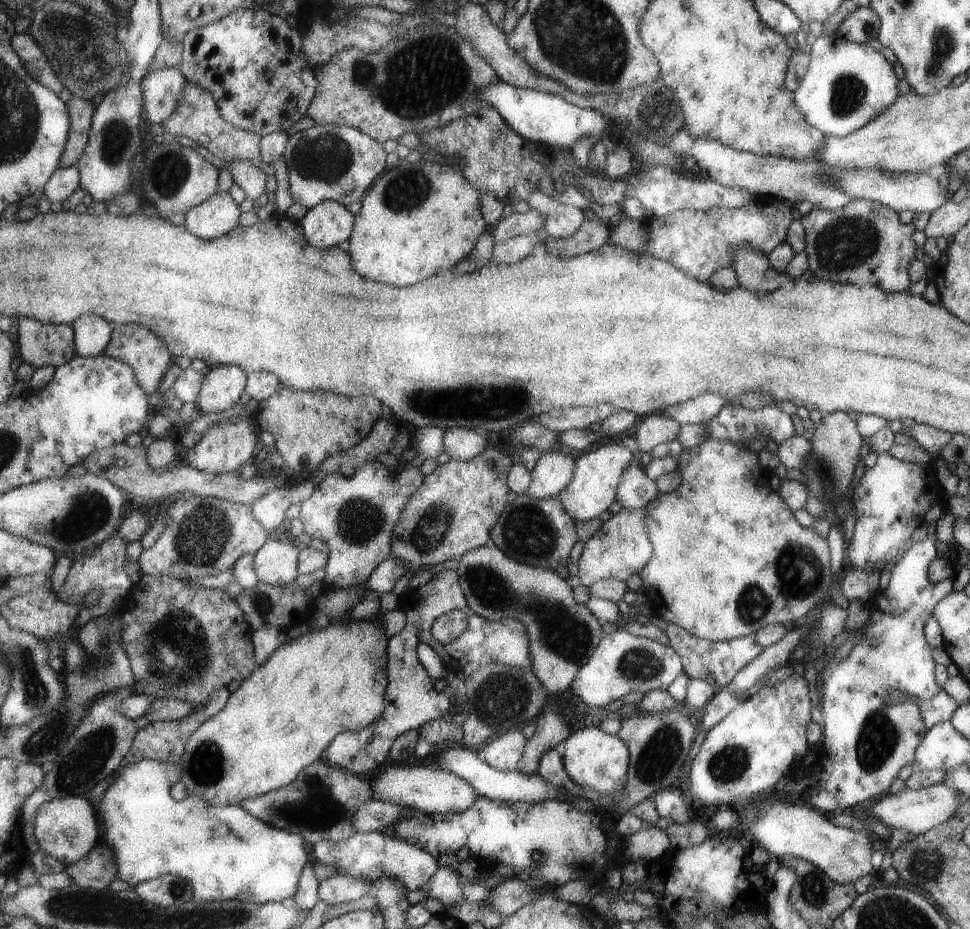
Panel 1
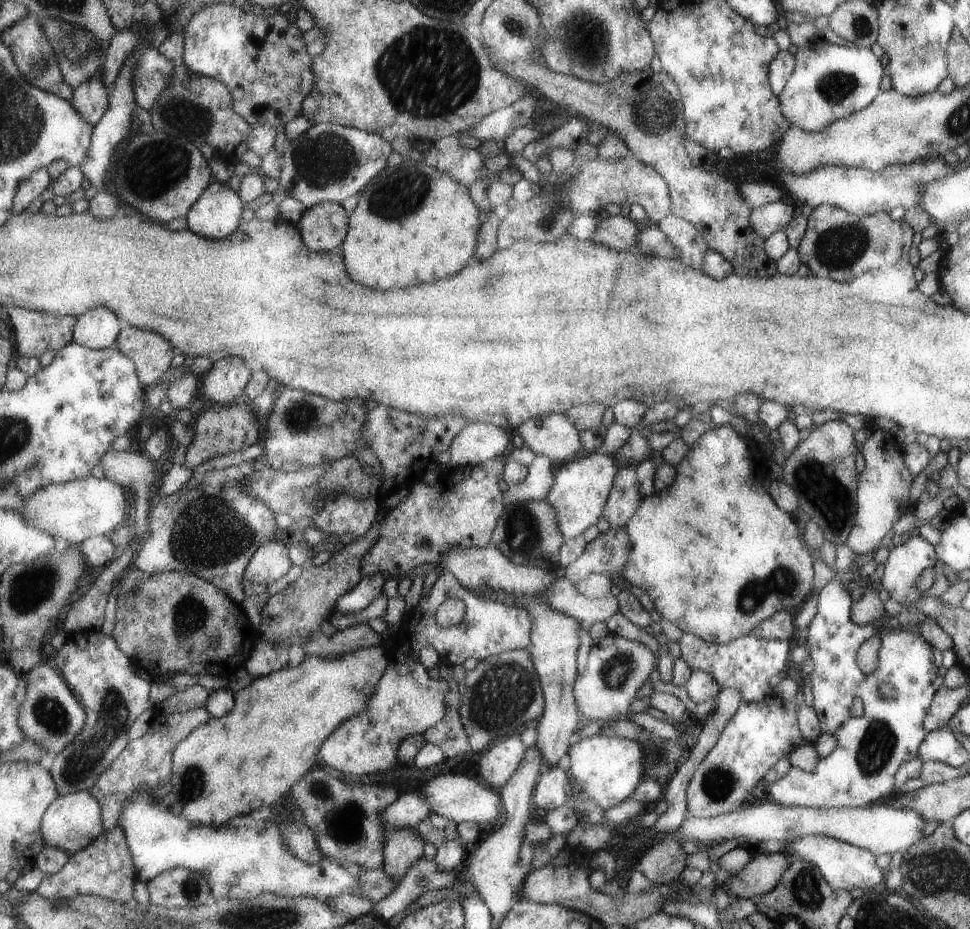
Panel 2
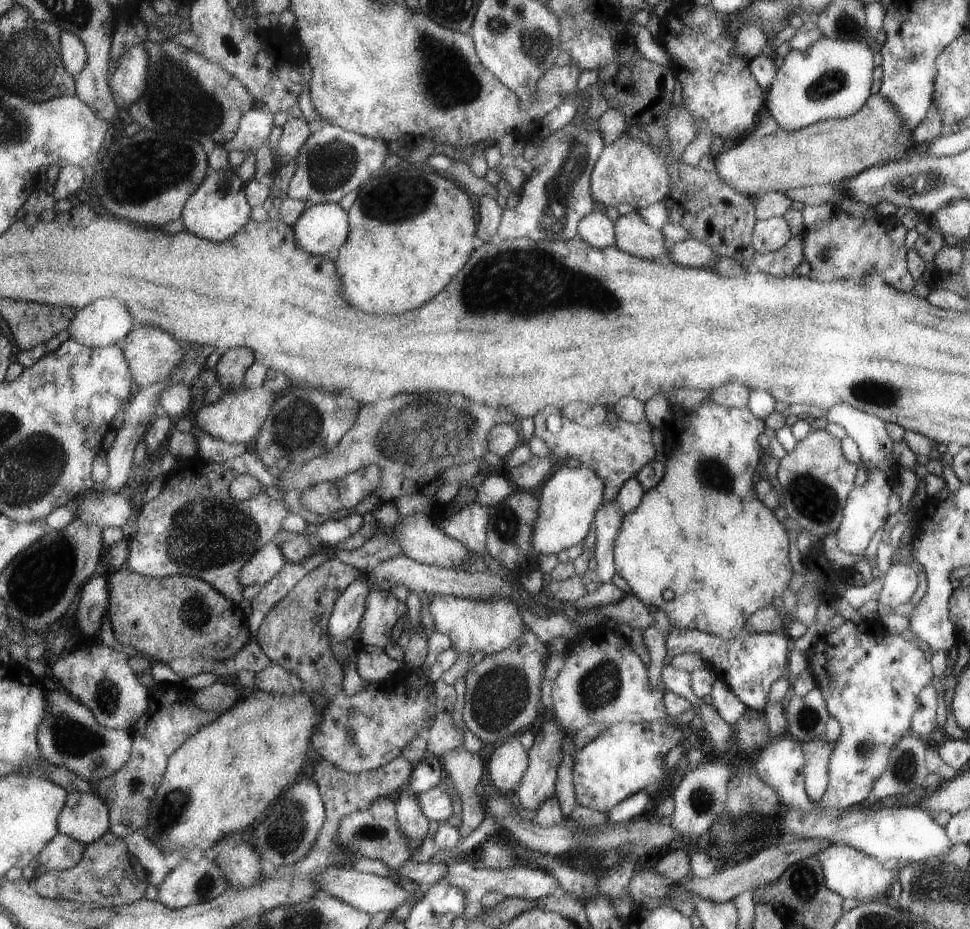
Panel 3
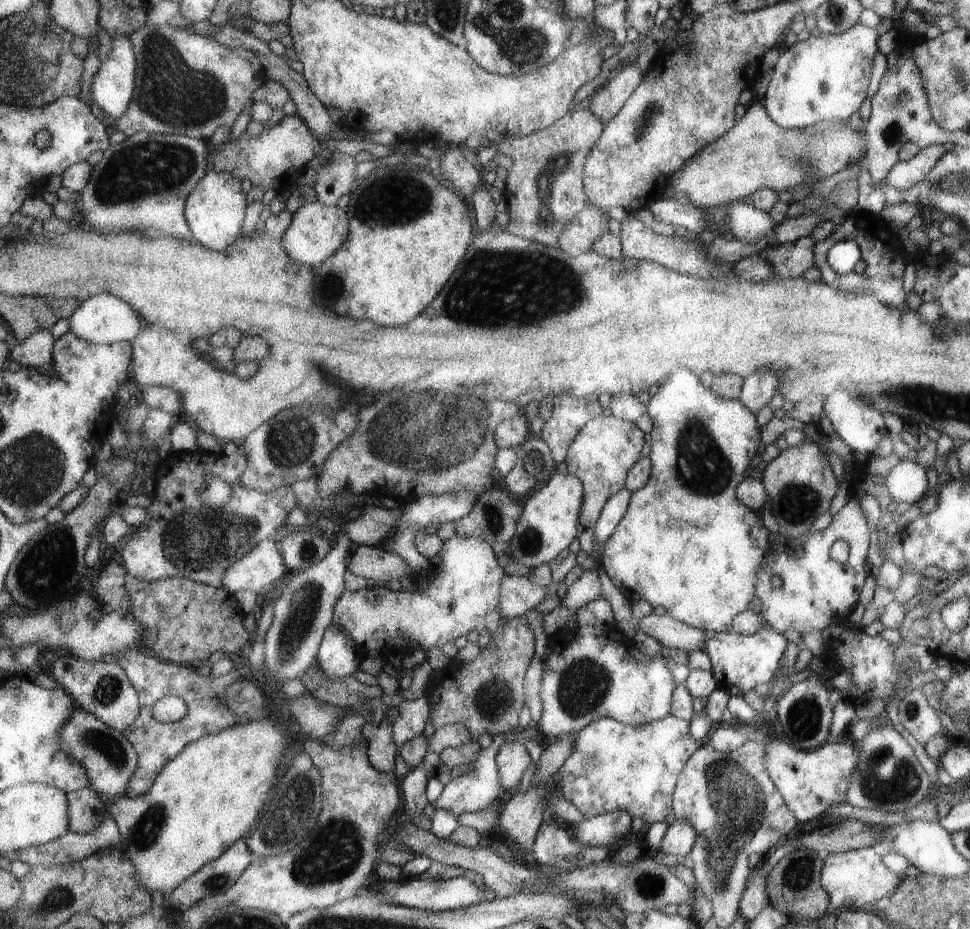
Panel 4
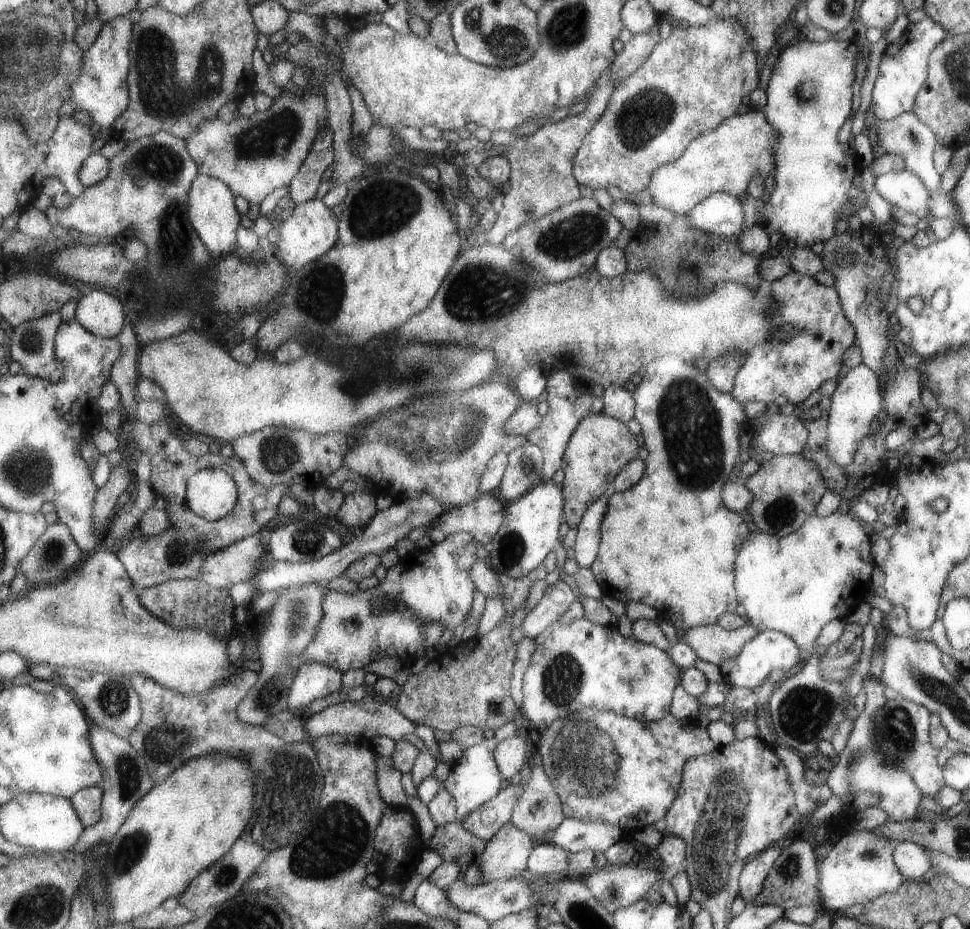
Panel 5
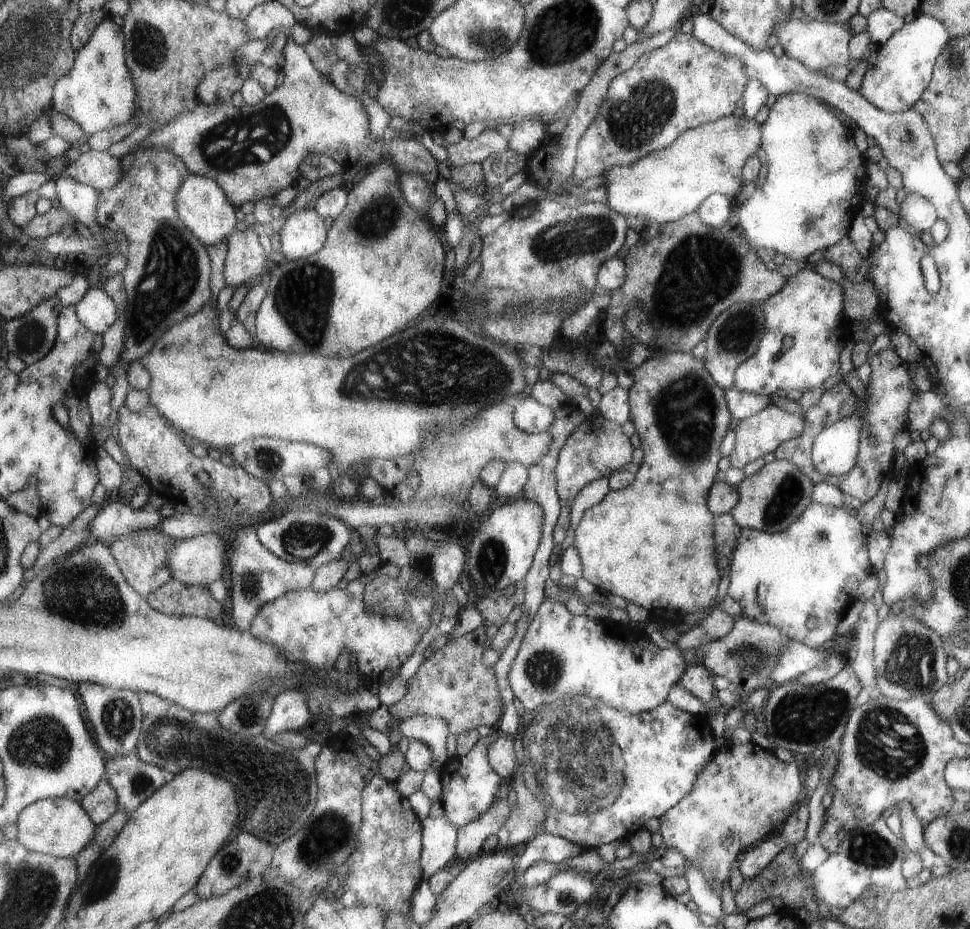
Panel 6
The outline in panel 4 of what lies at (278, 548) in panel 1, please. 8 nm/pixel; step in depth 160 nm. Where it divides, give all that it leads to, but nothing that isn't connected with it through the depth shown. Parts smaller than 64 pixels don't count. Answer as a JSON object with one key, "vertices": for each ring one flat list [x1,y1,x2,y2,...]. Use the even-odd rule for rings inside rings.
{"vertices":[[269,538,260,542,241,560,232,564,225,573,223,582,225,588,231,593,241,589,264,593,288,573,278,542]]}

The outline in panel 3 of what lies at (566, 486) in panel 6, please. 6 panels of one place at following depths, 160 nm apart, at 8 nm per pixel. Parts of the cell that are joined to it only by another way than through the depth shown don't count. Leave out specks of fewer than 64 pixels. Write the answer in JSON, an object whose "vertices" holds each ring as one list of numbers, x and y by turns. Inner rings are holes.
{"vertices":[[545,407,545,412,537,411,534,421,534,434,545,441,553,455,566,460,576,458,581,465,596,470,605,480,605,503,615,501,623,485,635,477,646,464,661,458,651,440,654,426,647,419,638,423,618,419,610,424,607,422,601,426,586,428,569,420,562,414,562,410,557,408,547,410]]}

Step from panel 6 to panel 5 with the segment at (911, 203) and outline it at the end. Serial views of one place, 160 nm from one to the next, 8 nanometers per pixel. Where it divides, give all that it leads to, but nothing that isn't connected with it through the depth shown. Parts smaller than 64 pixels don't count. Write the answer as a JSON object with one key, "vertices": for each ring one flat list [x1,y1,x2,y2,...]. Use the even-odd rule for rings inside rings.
{"vertices":[[905,170,881,173,871,182,873,190,898,214,909,213,928,221,928,192,921,179]]}

